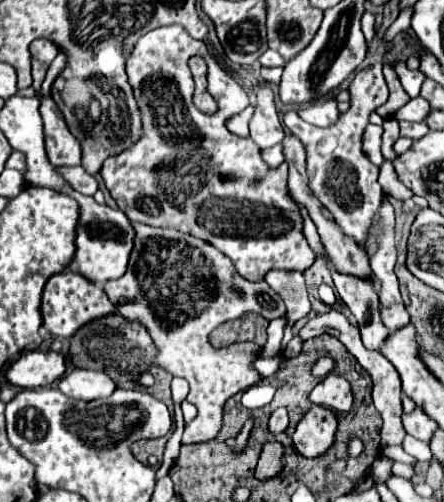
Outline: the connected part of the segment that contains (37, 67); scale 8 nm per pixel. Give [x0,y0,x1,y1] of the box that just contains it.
[30,39,56,95]

